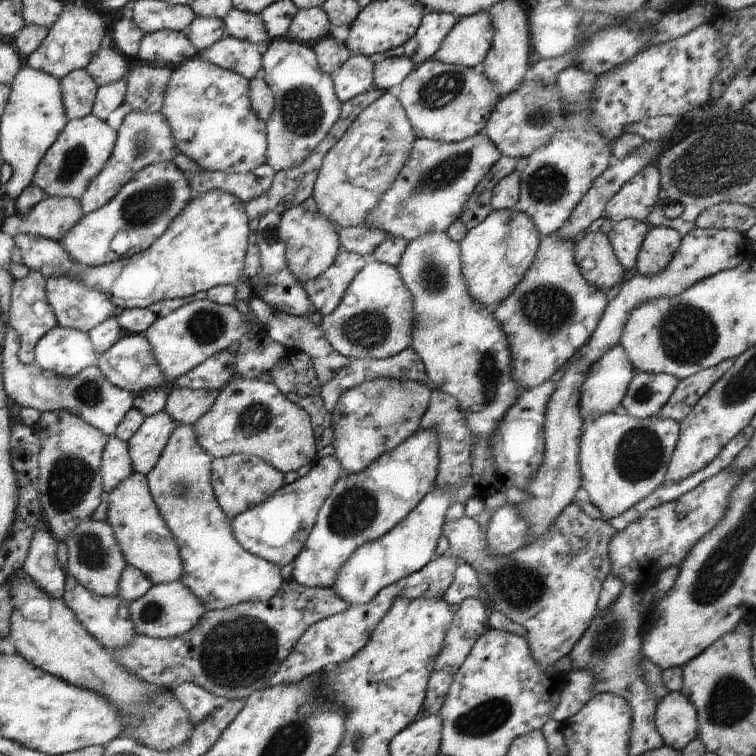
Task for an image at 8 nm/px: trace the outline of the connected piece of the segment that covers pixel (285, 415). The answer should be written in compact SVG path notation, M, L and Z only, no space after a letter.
M235 376L222 387L216 402L210 410L206 411L206 414L202 415L202 418L198 419L198 422L195 422L193 427L198 444L213 458L227 457L232 454L254 454L284 475L287 472L296 472L306 464L312 465L319 451L317 439L314 436L314 426L306 410L286 398L275 384L260 380L248 380Z

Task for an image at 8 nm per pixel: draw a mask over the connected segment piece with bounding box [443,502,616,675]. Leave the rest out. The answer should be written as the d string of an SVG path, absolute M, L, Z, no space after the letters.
M574 502L562 510L546 534L508 556L490 554L484 528L470 517L464 515L443 526L449 542L446 553L476 570L489 609L523 626L534 660L550 668L553 675L556 662L568 656L597 614L602 584L611 572L608 546L614 534L610 523L590 518Z

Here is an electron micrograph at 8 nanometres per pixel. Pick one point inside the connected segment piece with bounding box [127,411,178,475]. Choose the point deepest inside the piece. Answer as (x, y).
(145, 447)

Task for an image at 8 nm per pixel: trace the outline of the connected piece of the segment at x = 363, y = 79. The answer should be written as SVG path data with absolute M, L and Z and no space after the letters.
M352 55L331 76L335 93L341 103L348 102L375 86L374 65L370 57Z

